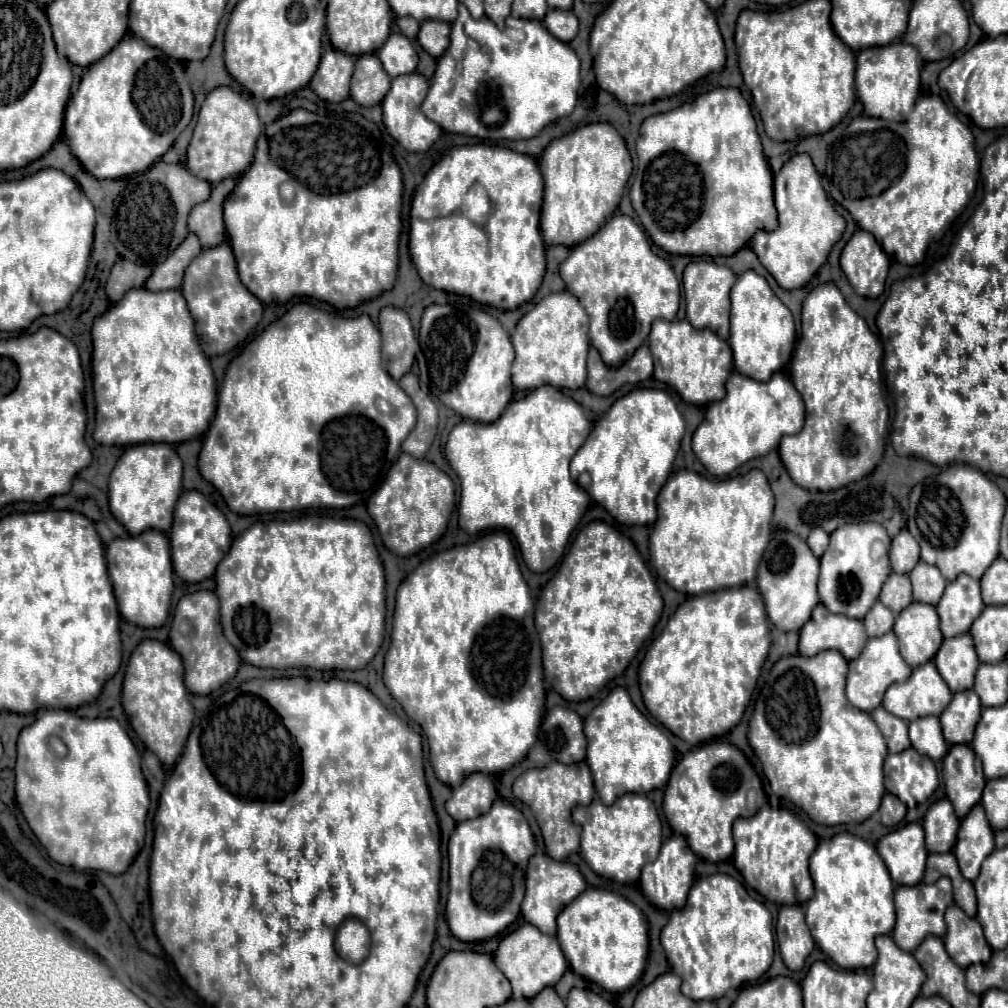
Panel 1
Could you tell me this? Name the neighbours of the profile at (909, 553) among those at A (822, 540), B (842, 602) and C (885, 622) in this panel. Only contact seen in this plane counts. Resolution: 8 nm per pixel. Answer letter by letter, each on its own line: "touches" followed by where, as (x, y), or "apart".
A: apart
B: touches (888, 555)
C: apart

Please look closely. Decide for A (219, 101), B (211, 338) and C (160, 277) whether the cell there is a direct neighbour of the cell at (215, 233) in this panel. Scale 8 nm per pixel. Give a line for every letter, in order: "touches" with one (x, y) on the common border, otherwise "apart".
A: touches (224, 179)
B: touches (214, 246)
C: touches (197, 238)

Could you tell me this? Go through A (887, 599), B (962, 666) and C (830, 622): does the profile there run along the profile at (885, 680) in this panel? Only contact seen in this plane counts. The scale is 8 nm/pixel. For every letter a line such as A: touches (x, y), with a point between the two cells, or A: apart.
A: apart
B: apart
C: touches (861, 650)

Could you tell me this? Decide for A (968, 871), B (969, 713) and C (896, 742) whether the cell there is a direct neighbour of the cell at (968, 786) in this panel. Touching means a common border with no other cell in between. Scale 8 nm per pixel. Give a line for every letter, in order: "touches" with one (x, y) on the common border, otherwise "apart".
A: touches (969, 810)
B: touches (961, 743)
C: apart

